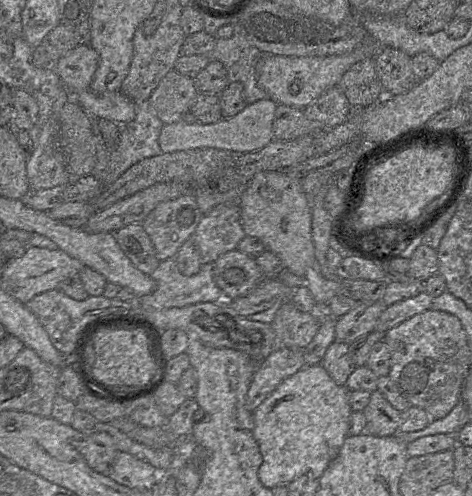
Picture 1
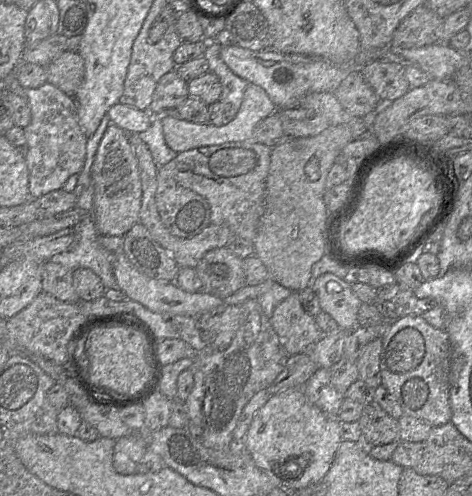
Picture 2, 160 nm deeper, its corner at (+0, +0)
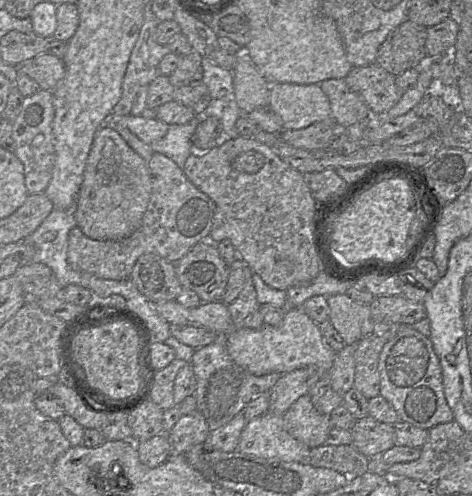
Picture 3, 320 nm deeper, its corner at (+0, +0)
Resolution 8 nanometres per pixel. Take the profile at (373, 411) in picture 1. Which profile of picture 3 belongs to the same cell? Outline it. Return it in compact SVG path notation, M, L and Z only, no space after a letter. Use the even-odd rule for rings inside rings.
M369 415L356 420L350 431L352 445L369 459L379 459L396 443L394 425L379 422Z

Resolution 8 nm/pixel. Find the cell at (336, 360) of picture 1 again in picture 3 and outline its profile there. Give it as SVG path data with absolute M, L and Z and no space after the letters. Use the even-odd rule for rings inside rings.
M308 394L297 399L283 415L288 433L310 449L322 446L332 428L329 416L319 413Z

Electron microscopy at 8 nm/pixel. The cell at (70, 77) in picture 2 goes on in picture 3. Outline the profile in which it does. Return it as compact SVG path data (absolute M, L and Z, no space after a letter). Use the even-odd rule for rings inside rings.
M45 52L15 66L18 72L35 80L40 89L53 91L65 75L63 59Z

